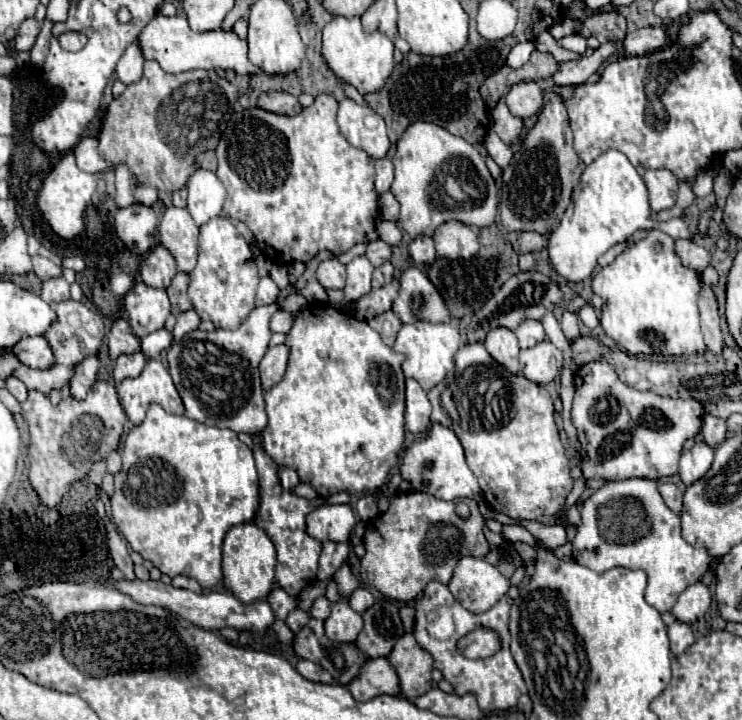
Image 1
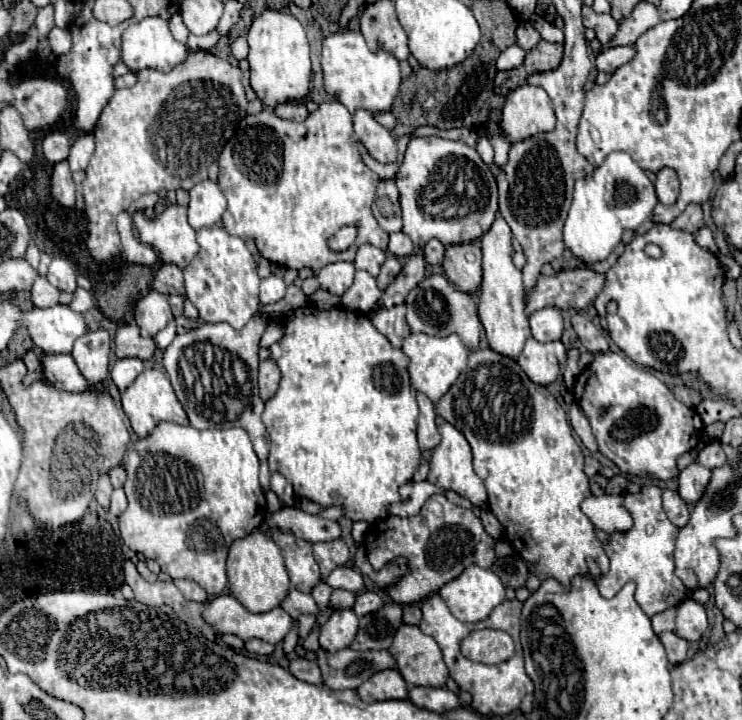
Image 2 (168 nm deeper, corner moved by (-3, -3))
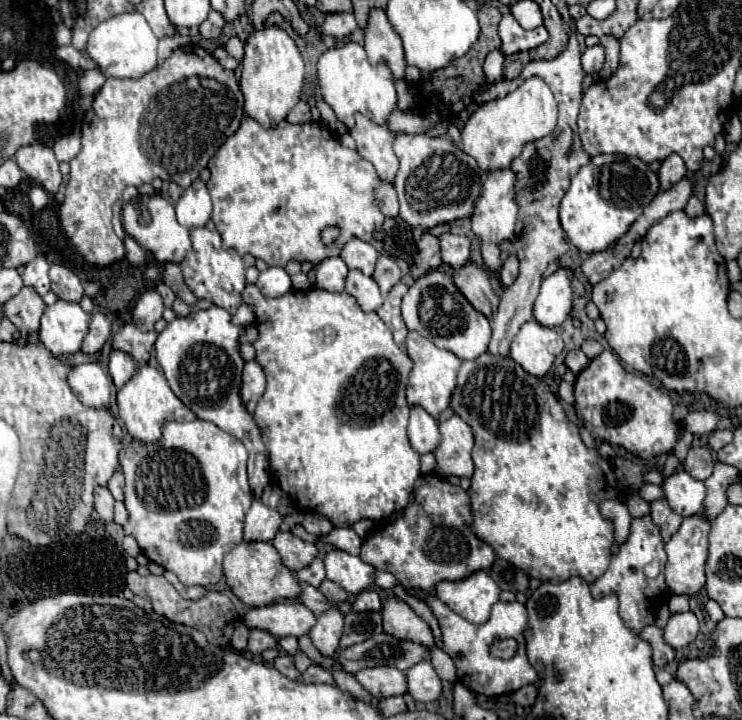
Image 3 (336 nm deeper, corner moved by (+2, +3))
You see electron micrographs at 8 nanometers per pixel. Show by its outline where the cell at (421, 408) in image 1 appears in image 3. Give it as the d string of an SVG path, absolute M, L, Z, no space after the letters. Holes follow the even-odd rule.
M410 407L408 439L418 455L432 453L440 443L438 421L432 415L428 415L422 407Z

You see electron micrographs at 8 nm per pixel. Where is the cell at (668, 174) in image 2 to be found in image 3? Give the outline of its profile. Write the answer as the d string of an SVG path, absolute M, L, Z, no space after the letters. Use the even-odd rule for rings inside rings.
M670 155L662 161L662 167L658 171L658 179L660 179L660 187L662 191L670 189L672 185L676 185L682 177L686 175L686 165L682 161L680 155Z

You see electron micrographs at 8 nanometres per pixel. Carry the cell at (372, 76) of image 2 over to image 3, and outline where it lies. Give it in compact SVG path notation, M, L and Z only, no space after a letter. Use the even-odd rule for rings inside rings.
M348 43L340 49L326 51L318 61L318 85L324 101L334 109L338 121L350 131L354 127L354 113L362 113L376 125L386 125L388 115L396 109L396 89L390 69L382 65L370 65L366 51L358 43Z

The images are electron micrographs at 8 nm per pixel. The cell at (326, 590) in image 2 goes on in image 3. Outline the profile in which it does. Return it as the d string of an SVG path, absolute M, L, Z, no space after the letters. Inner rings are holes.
M316 557L308 567L296 571L296 577L302 581L302 583L310 583L314 587L318 587L324 579L326 579L326 571L324 571L324 563L320 557Z

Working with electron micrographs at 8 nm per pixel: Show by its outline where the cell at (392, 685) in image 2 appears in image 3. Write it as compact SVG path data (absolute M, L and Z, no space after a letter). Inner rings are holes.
M370 667L370 669L358 671L356 679L366 691L370 691L378 699L404 695L408 691L406 675L396 667Z

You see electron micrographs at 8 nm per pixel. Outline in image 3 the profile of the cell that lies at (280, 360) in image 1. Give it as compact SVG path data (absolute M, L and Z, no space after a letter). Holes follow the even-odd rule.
M248 361L242 371L242 385L240 385L240 399L244 399L244 407L254 413L258 399L266 389L266 377L262 367L256 361Z

